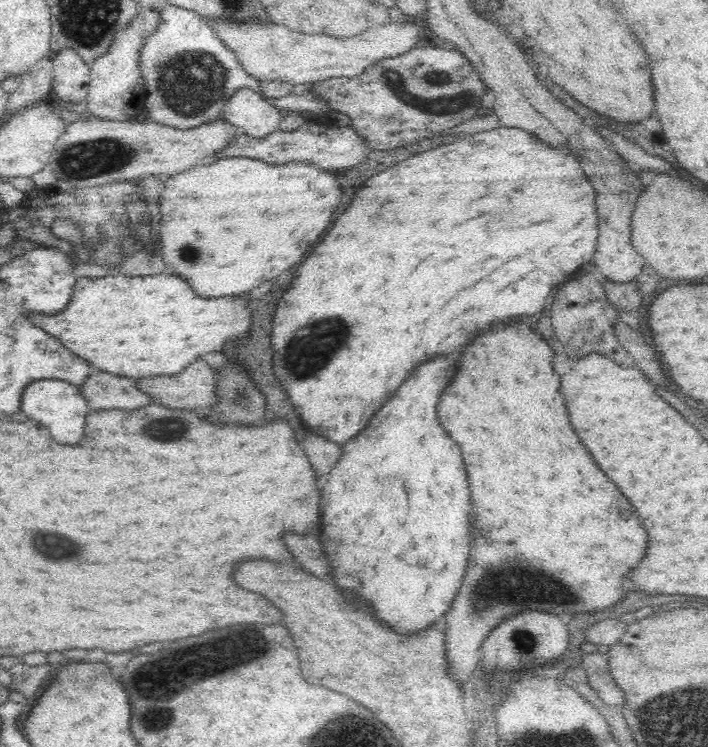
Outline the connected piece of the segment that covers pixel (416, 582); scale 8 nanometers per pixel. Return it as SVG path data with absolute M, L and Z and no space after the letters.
M462 352L458 356L438 356L414 368L398 392L374 414L374 420L344 446L344 454L322 492L322 526L336 586L362 594L376 606L378 618L402 634L424 630L450 610L468 564L472 510L468 478L458 444L438 424L438 402L442 390L454 378L452 372L460 358Z

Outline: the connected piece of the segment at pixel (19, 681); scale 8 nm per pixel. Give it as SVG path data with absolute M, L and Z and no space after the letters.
M21 662L15 664L9 669L13 679L9 689L23 695L26 700L32 700L36 697L36 692L41 690L42 684L47 681L50 666L48 662L37 666L29 666Z

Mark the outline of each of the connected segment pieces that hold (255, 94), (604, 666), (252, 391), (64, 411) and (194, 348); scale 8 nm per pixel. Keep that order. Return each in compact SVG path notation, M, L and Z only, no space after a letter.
M248 88L235 90L235 93L226 102L222 112L222 118L236 126L238 132L254 138L264 138L278 131L282 117L280 109L271 100L265 98L261 91Z
M586 653L583 654L581 666L586 668L585 673L588 677L587 684L610 706L624 706L626 696L615 684L614 678L608 669L607 653Z
M227 360L228 365L223 369L216 370L216 397L218 397L218 402L212 406L208 416L204 416L204 419L210 418L214 422L226 422L226 424L256 424L256 422L262 422L264 420L264 412L266 412L266 400L264 400L264 394L258 390L258 387L251 381L250 377L246 376L246 372L238 370L238 365L230 364Z
M38 380L26 386L21 399L20 410L28 419L46 427L57 443L76 446L82 440L86 416L89 414L82 389L63 380Z
M174 272L148 276L128 276L119 273L104 277L78 277L74 296L68 306L58 314L28 314L34 325L45 330L74 354L88 361L93 370L133 379L153 376L174 376L190 366L200 356L218 352L224 344L247 340L250 330L252 308L249 299L242 296L232 298L200 298L192 286Z

